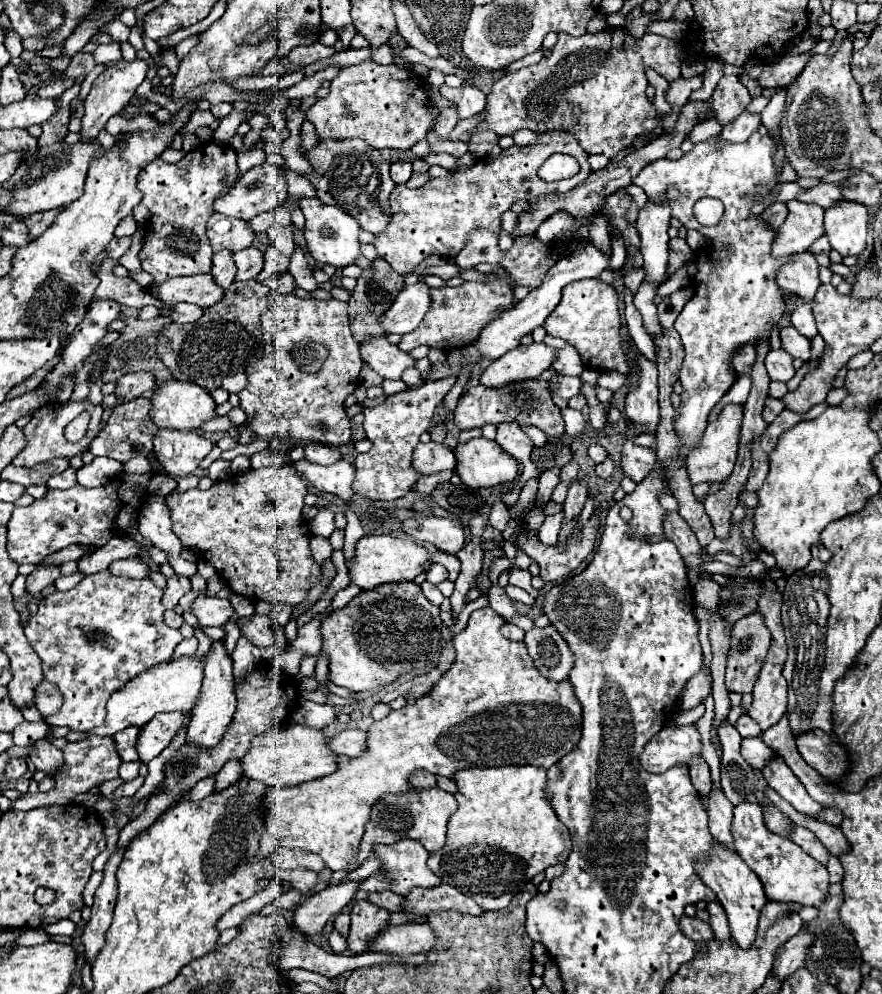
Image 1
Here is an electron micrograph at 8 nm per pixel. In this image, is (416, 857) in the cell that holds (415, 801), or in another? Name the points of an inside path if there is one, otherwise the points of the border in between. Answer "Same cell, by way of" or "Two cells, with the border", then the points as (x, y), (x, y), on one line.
Two cells, with the border (373, 853), (375, 845), (381, 843), (392, 845), (405, 839), (418, 841), (429, 853)

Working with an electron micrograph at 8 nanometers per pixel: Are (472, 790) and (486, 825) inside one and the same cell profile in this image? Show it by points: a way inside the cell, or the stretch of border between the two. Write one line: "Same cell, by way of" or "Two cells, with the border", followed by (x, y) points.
Same cell, by way of (481, 808)

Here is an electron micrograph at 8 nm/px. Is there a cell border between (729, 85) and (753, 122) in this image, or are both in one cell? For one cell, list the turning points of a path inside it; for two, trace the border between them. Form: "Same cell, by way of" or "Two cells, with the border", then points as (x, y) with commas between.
Two cells, with the border (723, 127), (727, 123), (733, 122), (735, 118), (738, 118), (738, 116), (742, 114), (744, 110), (747, 110)

